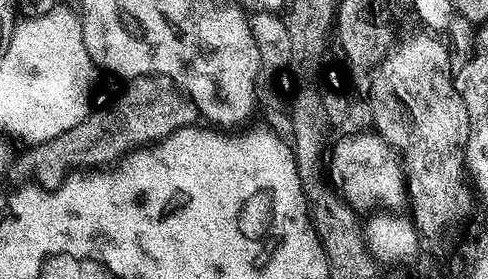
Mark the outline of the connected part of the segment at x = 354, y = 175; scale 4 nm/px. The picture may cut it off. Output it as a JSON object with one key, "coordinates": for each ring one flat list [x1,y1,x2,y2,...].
{"coordinates":[[360,130,356,134,360,140,352,140,352,144,348,144,348,164,336,164,330,168,348,205,358,214,372,214,377,210,400,210,396,208,403,204,405,207,410,197,404,166,395,147,372,130]]}

